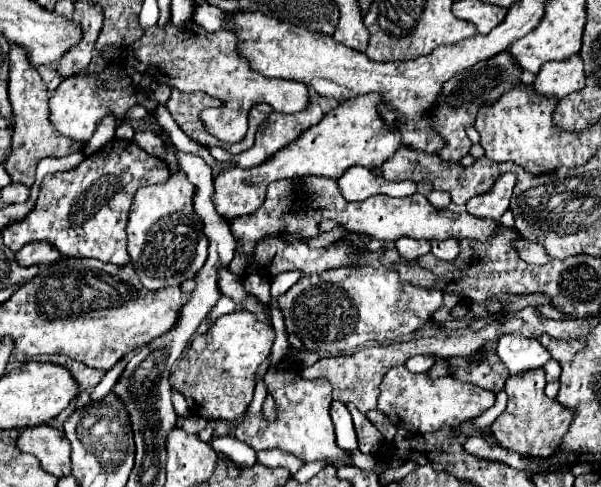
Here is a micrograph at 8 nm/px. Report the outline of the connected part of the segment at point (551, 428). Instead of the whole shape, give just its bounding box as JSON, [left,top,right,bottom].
[491,368,573,458]

